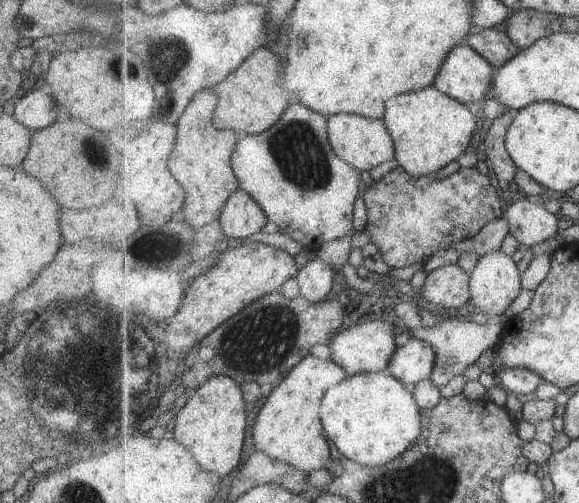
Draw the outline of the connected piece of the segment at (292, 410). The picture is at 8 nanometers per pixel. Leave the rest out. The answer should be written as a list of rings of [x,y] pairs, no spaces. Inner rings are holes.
[[[308,355],[290,371],[286,380],[270,389],[253,426],[256,450],[267,452],[279,461],[306,472],[324,468],[330,460],[330,439],[325,431],[320,407],[323,396],[332,386],[340,384],[349,374],[336,360]]]

